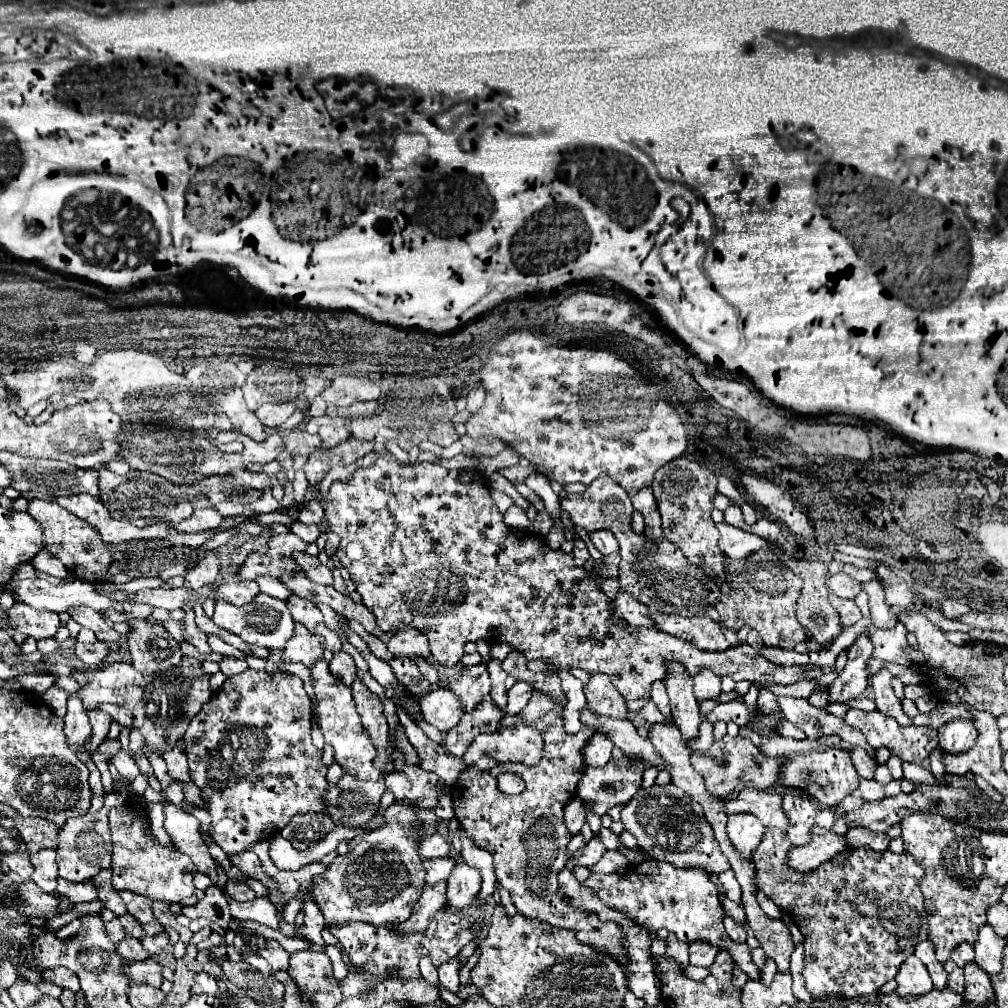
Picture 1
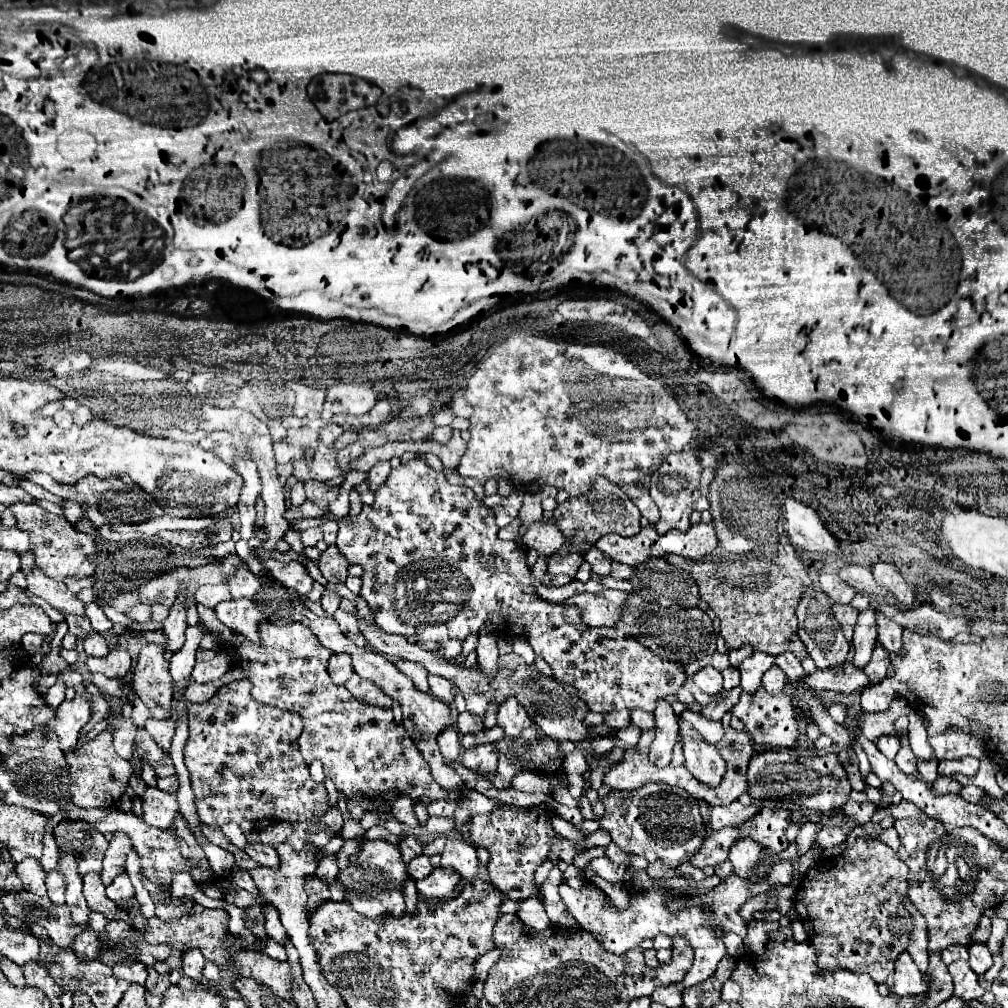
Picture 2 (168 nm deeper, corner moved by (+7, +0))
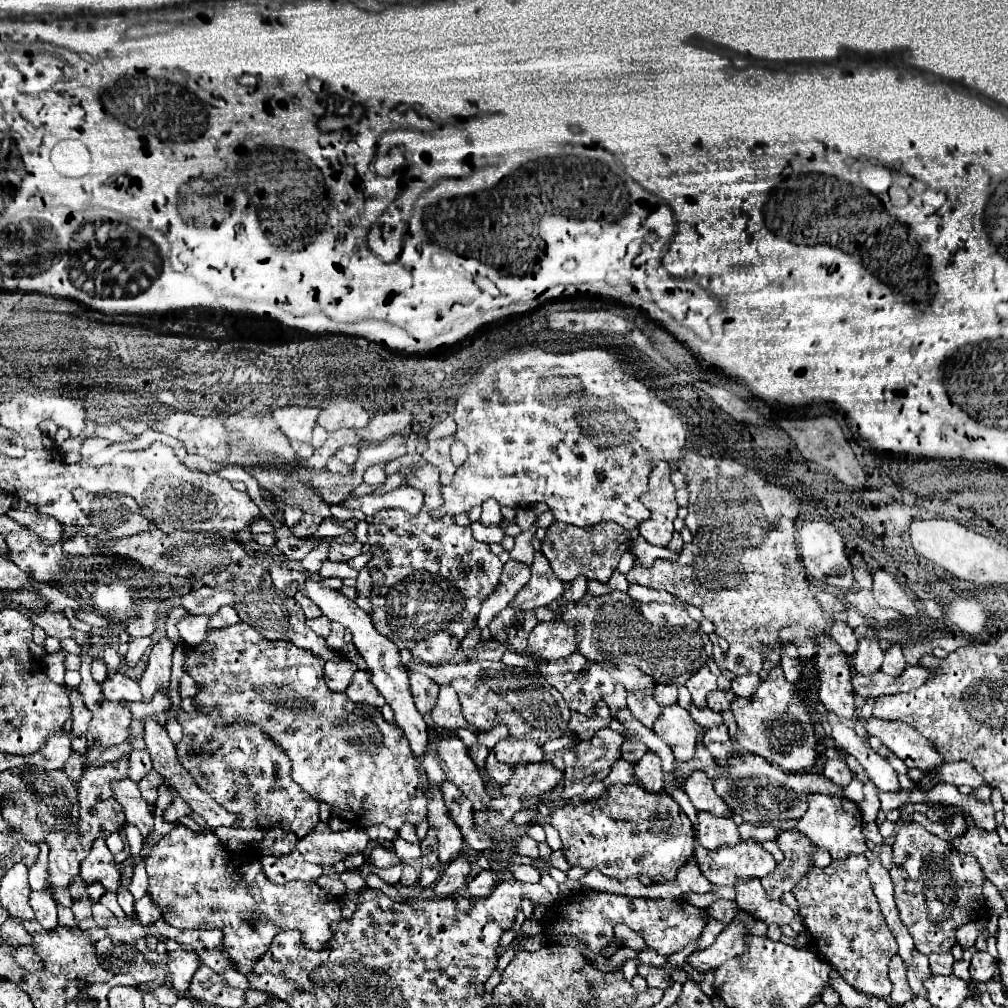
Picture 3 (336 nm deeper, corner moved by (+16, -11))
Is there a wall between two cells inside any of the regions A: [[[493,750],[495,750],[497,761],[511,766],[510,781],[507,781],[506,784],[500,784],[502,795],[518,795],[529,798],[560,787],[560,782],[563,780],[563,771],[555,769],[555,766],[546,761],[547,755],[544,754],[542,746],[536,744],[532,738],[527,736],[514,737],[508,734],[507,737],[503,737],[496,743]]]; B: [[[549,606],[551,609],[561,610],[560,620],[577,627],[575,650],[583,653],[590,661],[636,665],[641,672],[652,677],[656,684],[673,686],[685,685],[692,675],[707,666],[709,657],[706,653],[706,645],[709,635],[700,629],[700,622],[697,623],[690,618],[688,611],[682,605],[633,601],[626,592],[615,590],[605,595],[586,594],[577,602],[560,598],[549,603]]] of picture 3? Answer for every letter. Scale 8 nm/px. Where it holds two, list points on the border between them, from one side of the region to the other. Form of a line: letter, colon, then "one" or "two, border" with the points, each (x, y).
A: two, border (545, 760), (520, 761), (511, 766)
B: one

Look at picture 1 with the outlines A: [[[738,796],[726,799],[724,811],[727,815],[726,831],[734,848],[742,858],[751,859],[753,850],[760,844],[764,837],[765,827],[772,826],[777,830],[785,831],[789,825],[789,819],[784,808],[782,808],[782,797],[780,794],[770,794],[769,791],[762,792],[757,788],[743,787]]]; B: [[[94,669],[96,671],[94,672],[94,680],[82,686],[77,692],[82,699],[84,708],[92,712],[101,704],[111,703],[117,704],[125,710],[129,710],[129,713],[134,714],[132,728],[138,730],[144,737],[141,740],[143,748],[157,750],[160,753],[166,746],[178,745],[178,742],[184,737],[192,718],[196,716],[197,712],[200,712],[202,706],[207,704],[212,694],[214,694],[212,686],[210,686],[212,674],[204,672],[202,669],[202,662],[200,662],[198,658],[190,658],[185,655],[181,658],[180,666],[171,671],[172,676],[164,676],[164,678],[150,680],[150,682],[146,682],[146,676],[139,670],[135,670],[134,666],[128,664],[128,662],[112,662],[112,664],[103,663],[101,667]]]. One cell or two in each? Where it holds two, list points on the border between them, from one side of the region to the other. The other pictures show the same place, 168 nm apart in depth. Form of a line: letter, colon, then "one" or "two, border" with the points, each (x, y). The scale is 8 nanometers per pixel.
A: two, border (726, 814), (739, 811), (749, 812), (765, 826)
B: one

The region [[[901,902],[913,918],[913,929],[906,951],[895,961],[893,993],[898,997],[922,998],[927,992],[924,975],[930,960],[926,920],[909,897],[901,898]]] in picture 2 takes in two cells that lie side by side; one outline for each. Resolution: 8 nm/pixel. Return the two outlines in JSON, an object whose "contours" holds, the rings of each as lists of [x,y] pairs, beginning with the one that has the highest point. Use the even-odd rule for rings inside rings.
{"contours":[[[[909,897],[901,898],[901,902],[909,911],[911,918],[913,918],[913,929],[911,935],[909,935],[906,952],[912,957],[917,968],[925,975],[930,960],[926,920],[911,903]]],[[[904,951],[895,961],[894,995],[922,998],[927,992],[927,987],[924,974],[917,968],[908,952]]]]}

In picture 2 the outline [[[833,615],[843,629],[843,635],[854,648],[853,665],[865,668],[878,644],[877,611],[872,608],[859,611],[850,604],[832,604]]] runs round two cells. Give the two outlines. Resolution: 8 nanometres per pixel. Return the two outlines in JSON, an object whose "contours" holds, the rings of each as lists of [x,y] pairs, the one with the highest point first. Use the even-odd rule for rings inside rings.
{"contours":[[[[834,603],[832,604],[832,610],[832,614],[835,615],[837,622],[839,622],[843,629],[843,635],[845,635],[847,640],[852,641],[860,611],[853,608],[850,604],[841,605]]],[[[872,608],[860,611],[857,624],[854,628],[854,635],[851,641],[851,646],[854,648],[853,665],[865,668],[876,644],[878,644],[878,624],[877,611]]]]}

